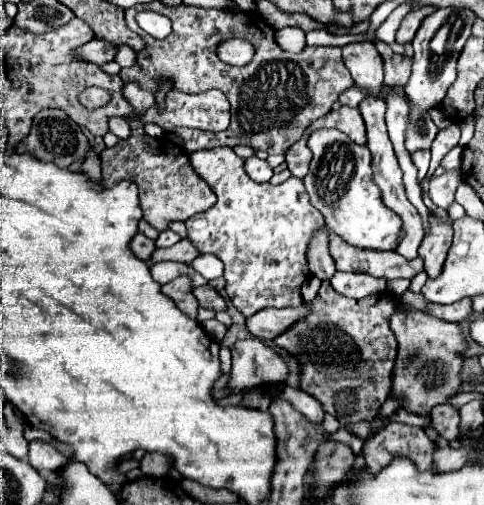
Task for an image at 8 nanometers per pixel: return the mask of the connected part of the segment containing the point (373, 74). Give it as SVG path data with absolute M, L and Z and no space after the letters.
M354 41L342 47L342 57L356 85L366 87L370 95L378 95L384 79L382 57L374 41Z

